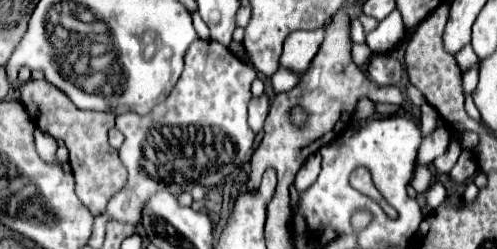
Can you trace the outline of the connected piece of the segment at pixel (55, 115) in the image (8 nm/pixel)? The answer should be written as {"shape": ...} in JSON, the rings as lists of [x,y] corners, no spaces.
{"shape":[[[27,81],[21,85],[21,103],[27,107],[27,113],[35,121],[35,125],[43,131],[47,131],[55,139],[63,139],[69,149],[71,169],[75,175],[75,191],[77,197],[87,203],[91,213],[101,213],[111,197],[111,193],[117,193],[125,181],[127,171],[123,169],[123,163],[119,161],[117,149],[113,149],[107,143],[107,131],[115,127],[115,117],[111,113],[99,113],[99,111],[83,111],[77,109],[71,99],[55,89],[49,81]]]}

